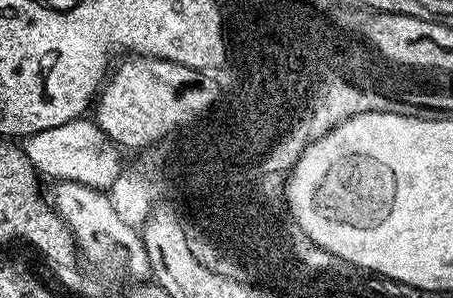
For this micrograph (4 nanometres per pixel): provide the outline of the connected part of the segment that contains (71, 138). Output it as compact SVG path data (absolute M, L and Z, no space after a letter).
M78 119L59 127L47 127L47 131L32 133L24 138L23 148L27 159L42 178L53 177L57 181L74 181L92 189L112 190L122 173L123 164L118 146L109 140L96 120Z

